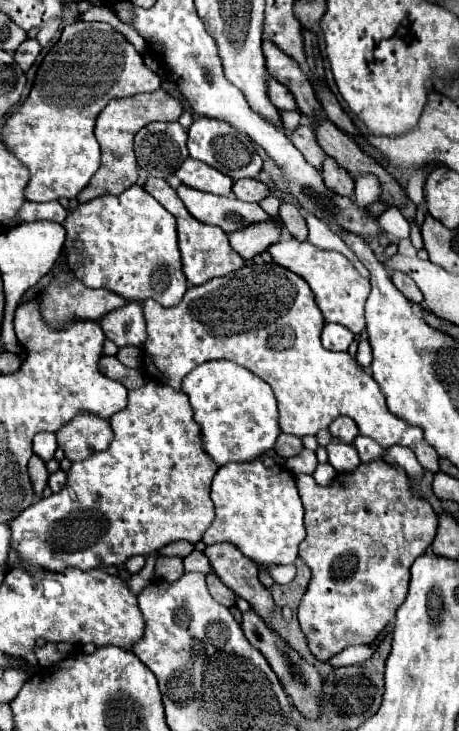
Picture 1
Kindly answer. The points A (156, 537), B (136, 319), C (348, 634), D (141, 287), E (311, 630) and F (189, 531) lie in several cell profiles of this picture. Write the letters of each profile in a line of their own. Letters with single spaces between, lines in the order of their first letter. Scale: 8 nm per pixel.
A F
B
C E
D

